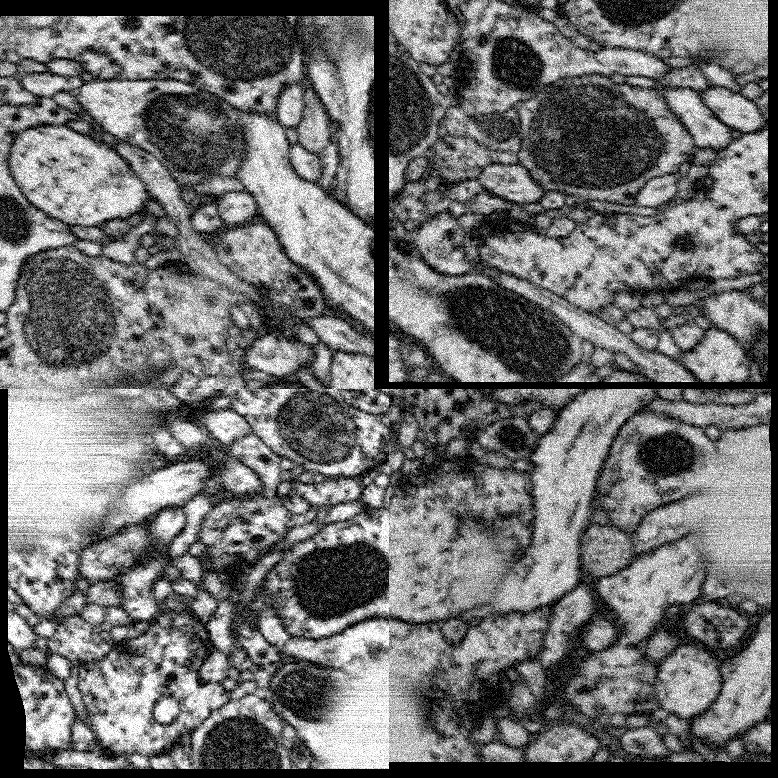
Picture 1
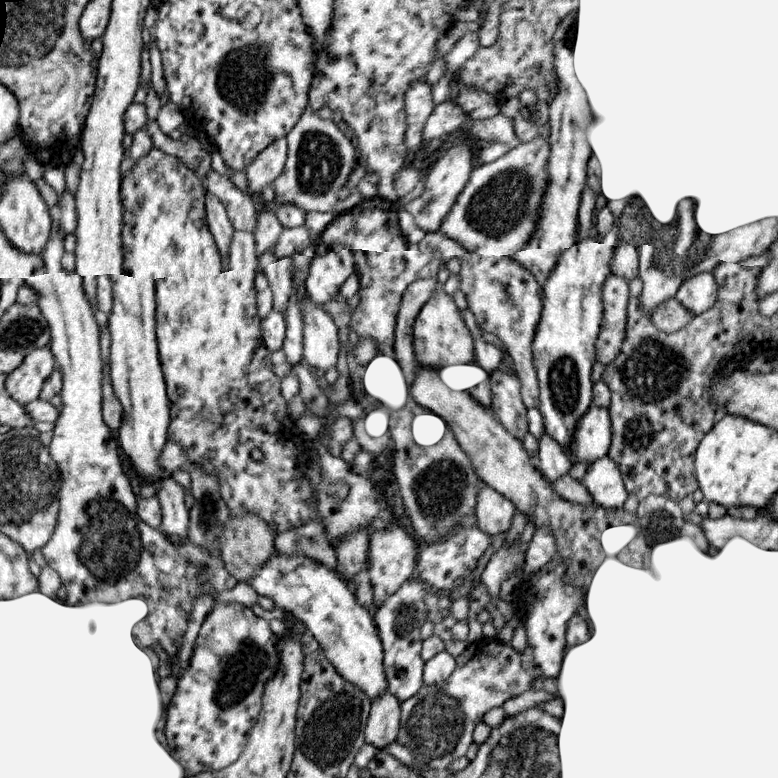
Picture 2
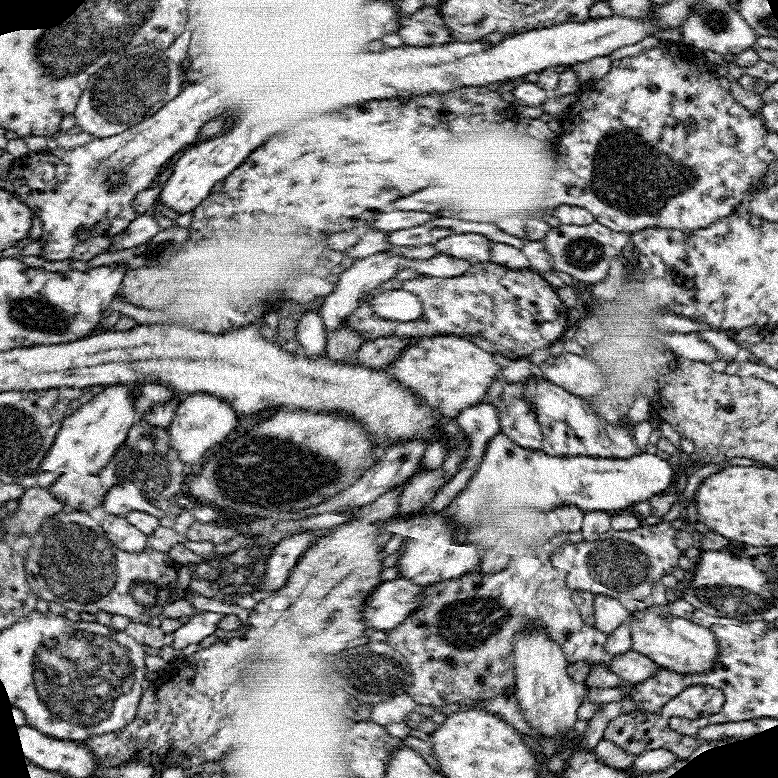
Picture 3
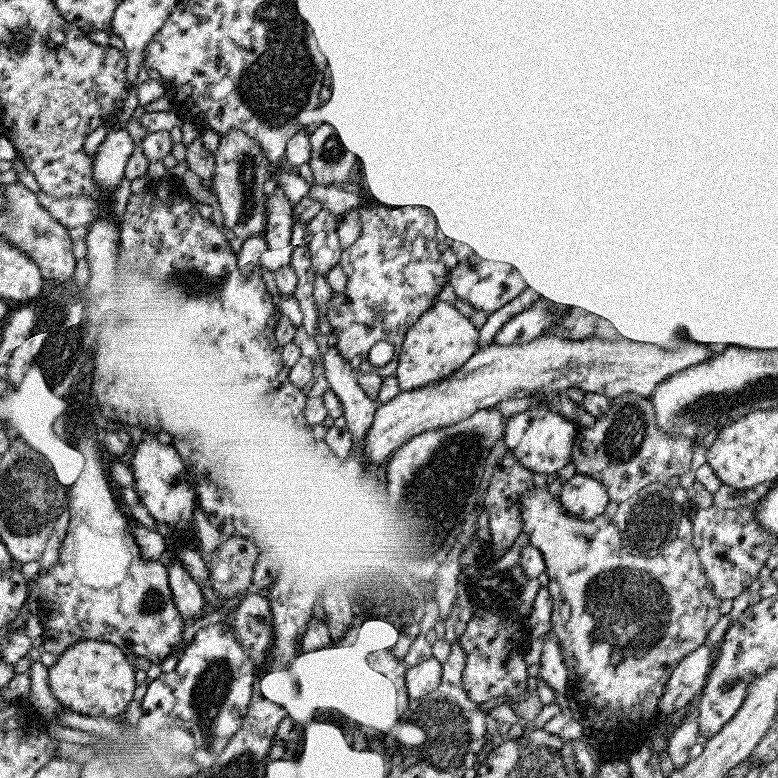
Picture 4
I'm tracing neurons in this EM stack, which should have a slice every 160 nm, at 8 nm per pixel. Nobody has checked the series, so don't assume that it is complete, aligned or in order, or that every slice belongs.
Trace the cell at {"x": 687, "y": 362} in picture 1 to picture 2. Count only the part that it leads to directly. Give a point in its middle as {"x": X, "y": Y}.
{"x": 299, "y": 586}

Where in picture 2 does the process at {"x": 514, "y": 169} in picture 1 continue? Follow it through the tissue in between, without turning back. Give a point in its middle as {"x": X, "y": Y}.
{"x": 604, "y": 482}

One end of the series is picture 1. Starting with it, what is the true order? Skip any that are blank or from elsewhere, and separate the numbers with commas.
1, 4, 3, 2

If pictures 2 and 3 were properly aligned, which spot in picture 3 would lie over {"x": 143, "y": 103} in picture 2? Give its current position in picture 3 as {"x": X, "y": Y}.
{"x": 556, "y": 79}

